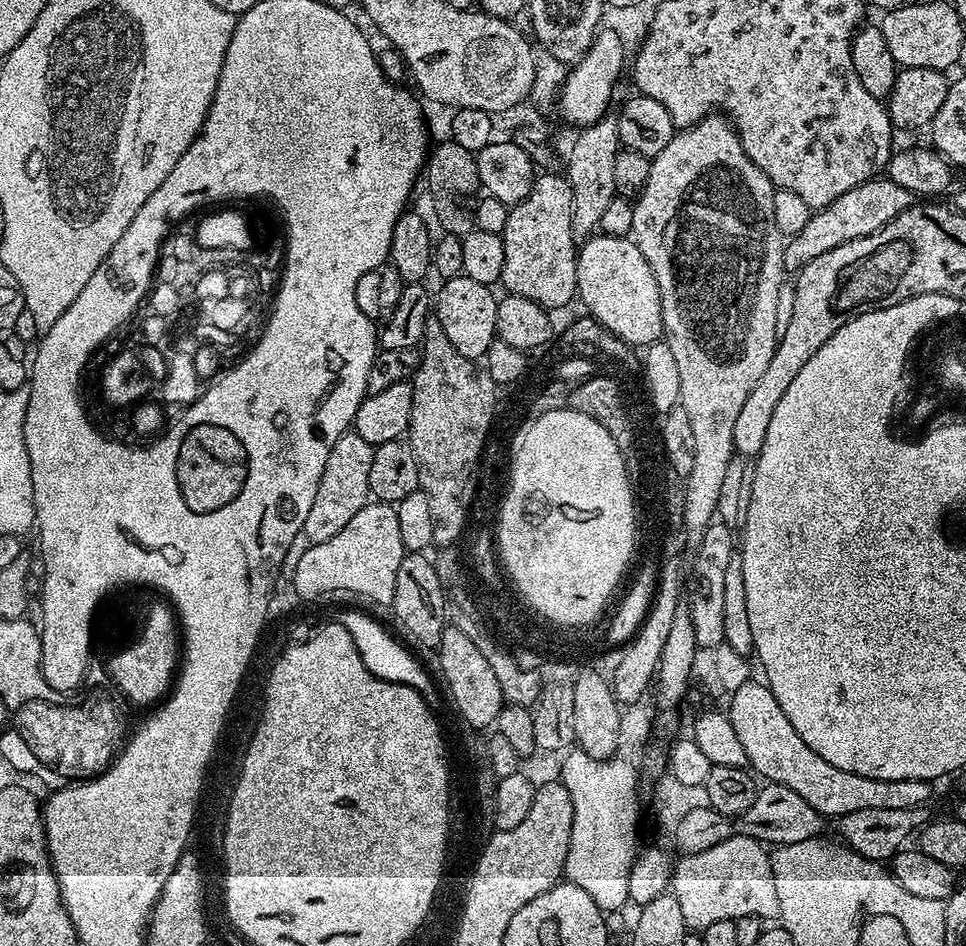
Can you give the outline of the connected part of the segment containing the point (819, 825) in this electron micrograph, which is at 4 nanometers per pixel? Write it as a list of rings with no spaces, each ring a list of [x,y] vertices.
[[[768,782],[757,789],[750,810],[744,812],[742,817],[734,819],[726,817],[725,824],[726,837],[732,835],[748,836],[765,845],[780,847],[821,837],[828,822],[797,791],[790,790],[789,787],[781,784]]]

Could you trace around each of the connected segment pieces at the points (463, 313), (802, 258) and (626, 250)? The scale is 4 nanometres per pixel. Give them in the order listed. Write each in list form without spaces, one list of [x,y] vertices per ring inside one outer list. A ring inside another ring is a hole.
[[[466,275],[455,276],[443,281],[439,285],[440,293],[437,291],[434,296],[434,315],[438,322],[442,322],[442,330],[446,330],[446,338],[454,345],[454,350],[462,354],[467,360],[479,361],[487,357],[490,346],[496,339],[496,319],[498,318],[498,296],[492,293],[493,289],[482,282],[474,282],[474,278]]]
[[[873,178],[854,186],[854,190],[846,190],[846,194],[842,194],[842,198],[834,198],[830,206],[815,209],[802,234],[791,237],[785,243],[785,269],[799,270],[814,258],[826,254],[826,250],[834,250],[834,246],[842,246],[882,230],[895,216],[912,207],[913,203],[914,197],[910,190],[905,190],[898,186],[898,182],[887,178]]]
[[[593,235],[579,245],[576,254],[576,291],[593,317],[599,320],[618,339],[631,346],[647,346],[655,344],[664,336],[662,322],[662,302],[658,294],[658,282],[654,278],[654,270],[650,270],[650,262],[642,258],[642,250],[628,236]]]

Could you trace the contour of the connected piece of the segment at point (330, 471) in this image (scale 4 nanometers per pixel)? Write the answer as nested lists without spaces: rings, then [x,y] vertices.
[[[349,430],[334,442],[334,450],[330,450],[330,458],[326,458],[326,470],[318,482],[318,494],[314,494],[314,506],[310,506],[310,514],[306,514],[304,533],[310,544],[326,542],[326,538],[334,538],[338,530],[358,514],[364,505],[369,503],[370,462],[374,448],[361,438],[355,430]]]

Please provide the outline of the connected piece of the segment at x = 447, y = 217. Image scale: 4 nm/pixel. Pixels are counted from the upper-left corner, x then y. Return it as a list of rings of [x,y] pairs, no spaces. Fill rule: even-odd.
[[[450,138],[445,139],[445,144],[440,144],[431,149],[426,161],[426,176],[428,172],[428,192],[432,195],[432,212],[436,215],[438,223],[444,227],[443,231],[450,236],[463,237],[476,228],[476,201],[481,191],[476,165],[476,153],[458,146]]]

